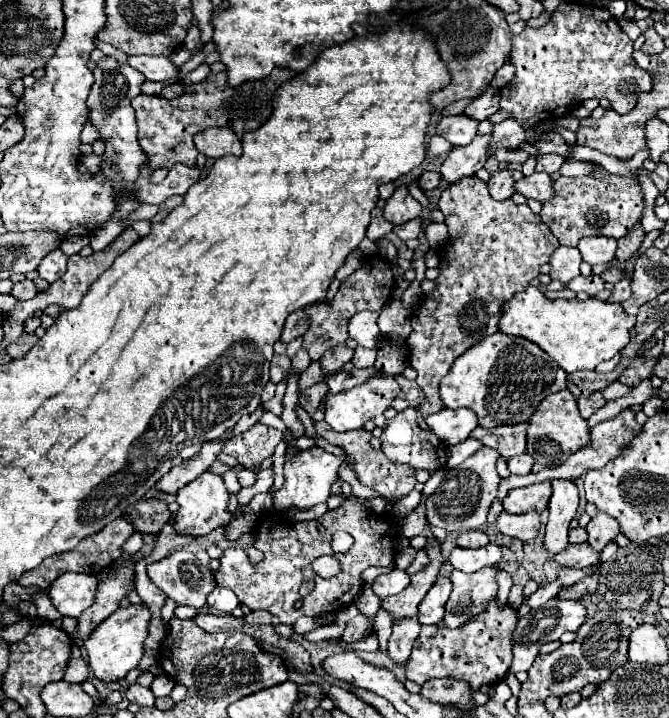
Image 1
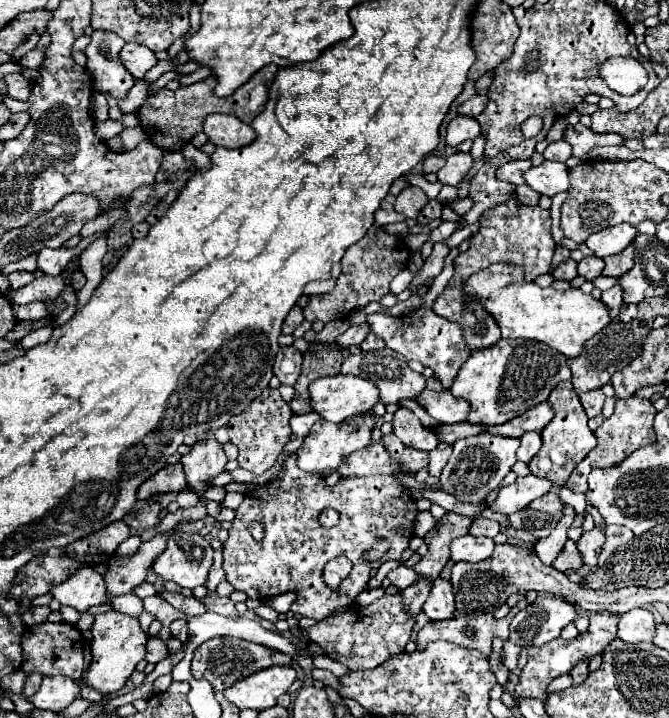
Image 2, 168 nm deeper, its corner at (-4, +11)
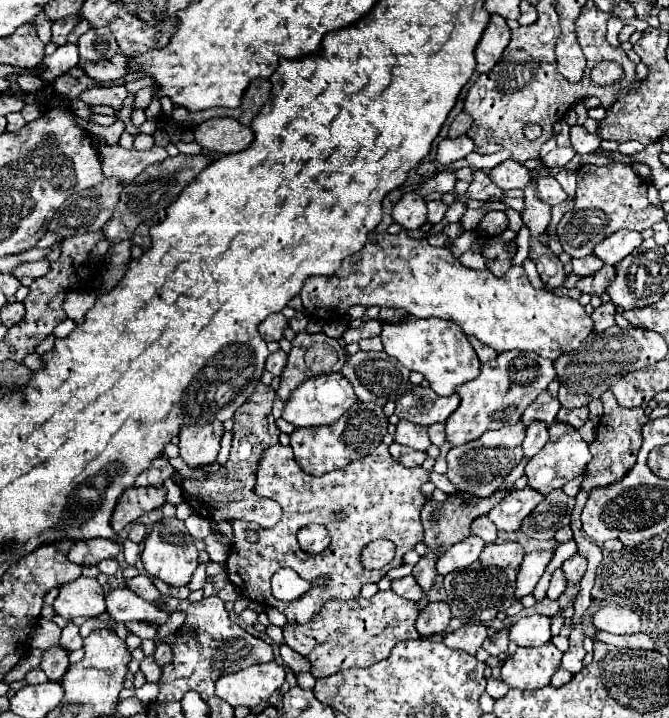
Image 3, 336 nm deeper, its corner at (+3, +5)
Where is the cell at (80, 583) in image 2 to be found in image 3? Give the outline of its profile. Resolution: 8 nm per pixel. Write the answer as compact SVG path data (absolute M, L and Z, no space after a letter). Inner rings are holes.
M76 578L70 584L64 584L60 588L58 598L54 600L56 614L72 620L76 616L98 616L106 612L104 604L104 590L98 584L96 578Z

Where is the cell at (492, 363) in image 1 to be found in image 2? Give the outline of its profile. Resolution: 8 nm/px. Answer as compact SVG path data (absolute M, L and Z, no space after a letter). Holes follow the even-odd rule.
M499 340L499 344L493 344L491 348L475 350L469 360L459 368L453 384L451 394L465 398L471 404L471 412L467 416L467 422L475 424L503 424L535 404L543 404L549 398L549 392L563 380L571 380L571 370L567 366L567 358L553 348L547 348L547 344L539 344L537 340Z

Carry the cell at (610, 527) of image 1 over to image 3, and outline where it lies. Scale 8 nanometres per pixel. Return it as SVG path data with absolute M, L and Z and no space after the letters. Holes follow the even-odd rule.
M574 554L572 558L568 558L562 564L562 570L564 570L564 576L566 576L566 584L576 586L586 572L586 558L580 556L580 554Z

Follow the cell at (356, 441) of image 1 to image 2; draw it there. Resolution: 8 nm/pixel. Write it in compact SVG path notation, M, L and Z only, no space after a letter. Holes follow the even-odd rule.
M393 434L383 436L381 442L383 442L383 446L391 452L391 458L399 460L399 464L403 464L403 470L409 472L409 474L419 472L419 470L425 468L427 462L429 462L427 452L421 452L421 450L415 450L415 448L405 446L405 444L399 442L397 436L393 436Z

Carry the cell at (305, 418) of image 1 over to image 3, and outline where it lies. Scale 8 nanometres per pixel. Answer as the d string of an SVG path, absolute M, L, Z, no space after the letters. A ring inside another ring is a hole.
M282 350L270 354L268 360L266 360L266 370L272 372L274 376L280 376L282 370L284 370L284 366L286 366L286 352L282 352Z

